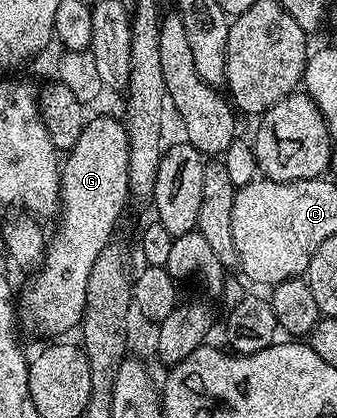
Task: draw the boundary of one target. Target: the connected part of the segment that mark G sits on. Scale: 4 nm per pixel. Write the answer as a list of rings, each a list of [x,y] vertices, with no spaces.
[[[95,118],[84,121],[83,131],[81,136],[77,136],[77,144],[73,149],[66,151],[65,157],[61,162],[61,173],[59,175],[59,204],[60,211],[57,215],[59,227],[55,230],[55,239],[51,238],[46,243],[46,254],[44,256],[43,264],[40,269],[37,269],[30,275],[31,283],[27,286],[27,291],[24,292],[23,298],[21,294],[21,310],[27,313],[27,318],[31,321],[31,326],[35,330],[40,330],[43,334],[55,334],[51,336],[63,336],[66,330],[71,330],[80,325],[83,321],[83,309],[85,308],[85,292],[89,288],[89,272],[93,272],[93,264],[97,264],[97,256],[110,244],[113,240],[111,234],[115,230],[115,225],[119,222],[119,217],[123,214],[123,209],[129,203],[129,136],[127,135],[127,127],[122,121],[119,122],[115,118]]]

